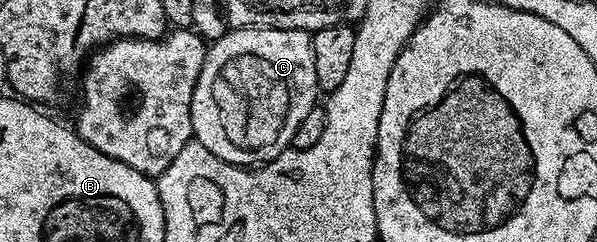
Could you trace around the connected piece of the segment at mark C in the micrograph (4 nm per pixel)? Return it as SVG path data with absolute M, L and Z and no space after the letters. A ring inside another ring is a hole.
M239 27L226 30L223 37L212 40L205 52L205 64L199 73L191 101L193 139L211 149L215 157L237 167L256 168L290 150L295 129L318 102L315 77L315 53L308 31L288 31L270 27Z

